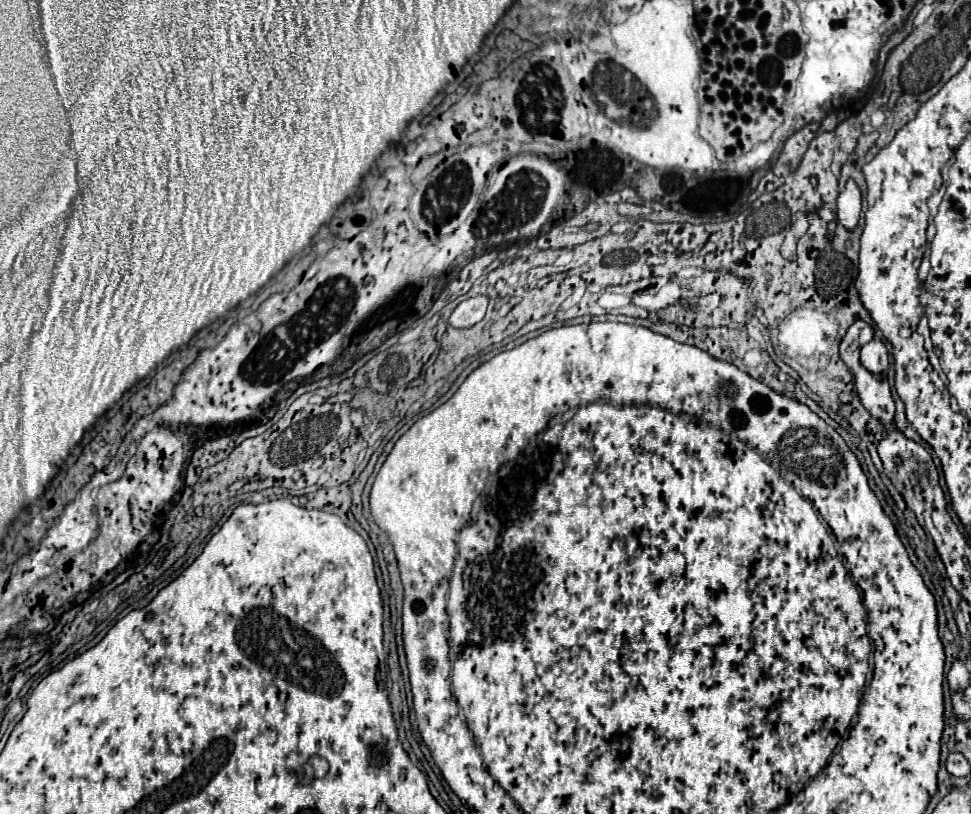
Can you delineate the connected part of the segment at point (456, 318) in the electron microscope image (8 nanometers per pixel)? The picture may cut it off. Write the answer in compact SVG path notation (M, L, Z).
M488 296L468 298L454 308L454 312L450 314L450 324L454 328L470 328L484 318L486 306L488 306Z

